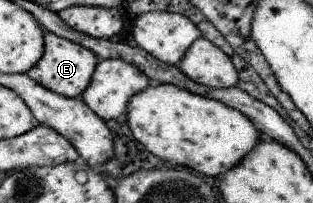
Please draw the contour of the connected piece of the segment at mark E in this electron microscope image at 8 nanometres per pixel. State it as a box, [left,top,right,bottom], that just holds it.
[26,32,100,98]

